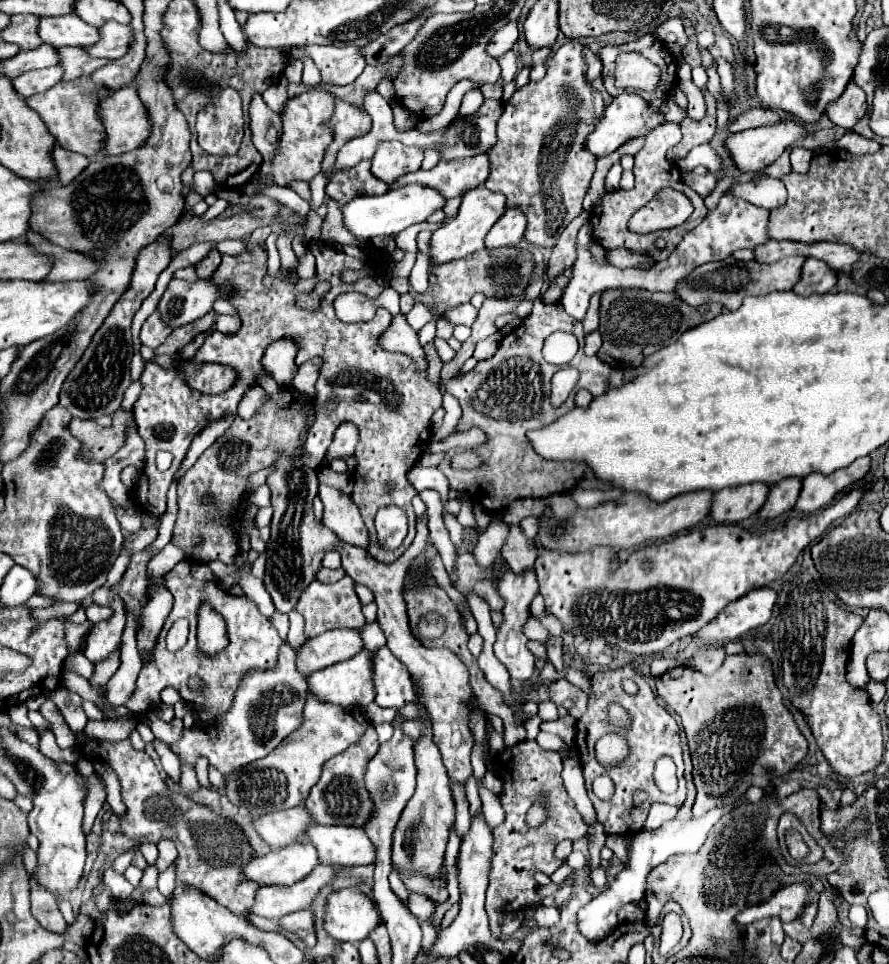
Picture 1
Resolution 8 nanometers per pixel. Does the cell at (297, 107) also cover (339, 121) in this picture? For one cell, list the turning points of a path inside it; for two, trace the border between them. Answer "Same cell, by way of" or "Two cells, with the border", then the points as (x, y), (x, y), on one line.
Two cells, with the border (323, 171), (324, 154), (326, 148), (333, 140), (332, 130), (324, 123), (334, 113), (335, 97)

